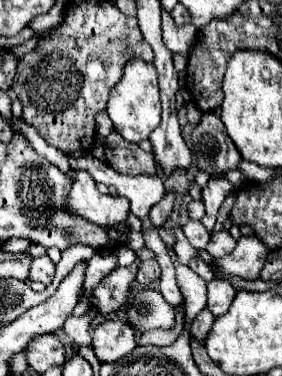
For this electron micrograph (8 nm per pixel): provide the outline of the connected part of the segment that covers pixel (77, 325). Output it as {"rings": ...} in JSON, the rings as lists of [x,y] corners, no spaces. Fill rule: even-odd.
{"rings":[[[90,308],[88,312],[80,317],[70,316],[64,323],[64,333],[73,338],[79,347],[88,346],[92,348],[92,338],[88,329],[97,314],[96,308]]]}

